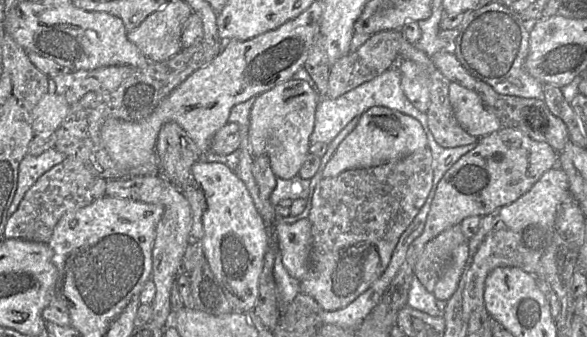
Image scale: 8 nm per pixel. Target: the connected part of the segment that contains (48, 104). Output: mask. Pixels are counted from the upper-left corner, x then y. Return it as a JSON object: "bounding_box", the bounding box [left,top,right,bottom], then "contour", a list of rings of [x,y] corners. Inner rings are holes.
{"bounding_box":[31,93,70,135],"contour":[[[46,93],[31,113],[34,135],[49,135],[55,132],[68,114],[70,105],[56,93]]]}

